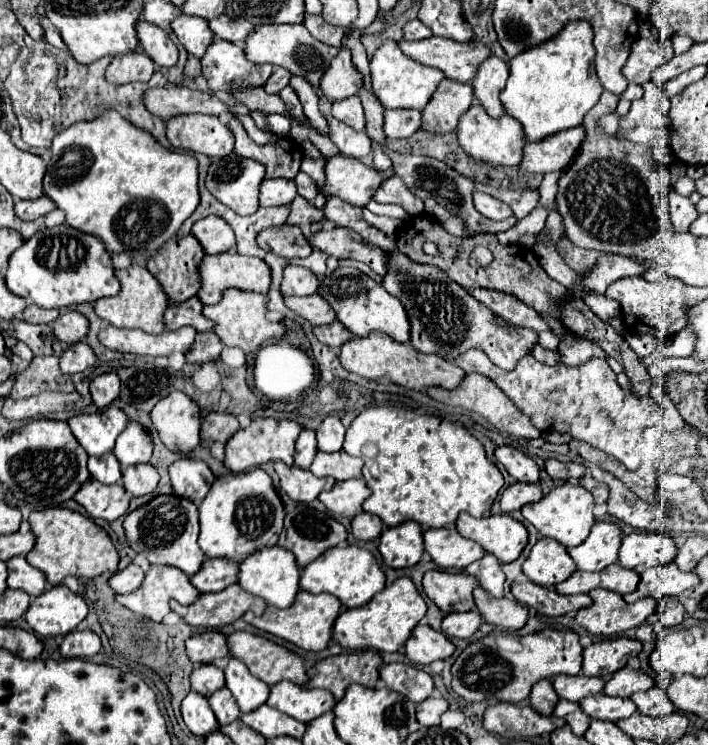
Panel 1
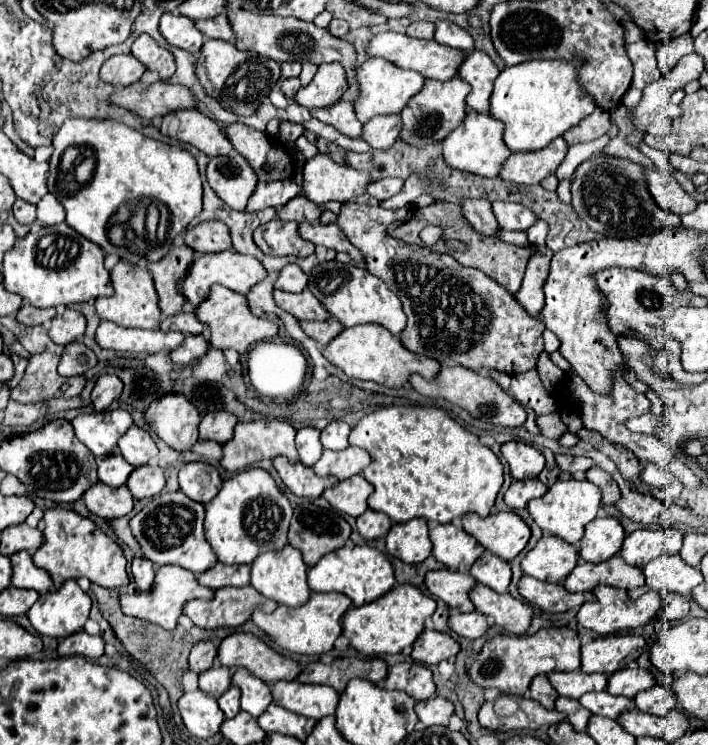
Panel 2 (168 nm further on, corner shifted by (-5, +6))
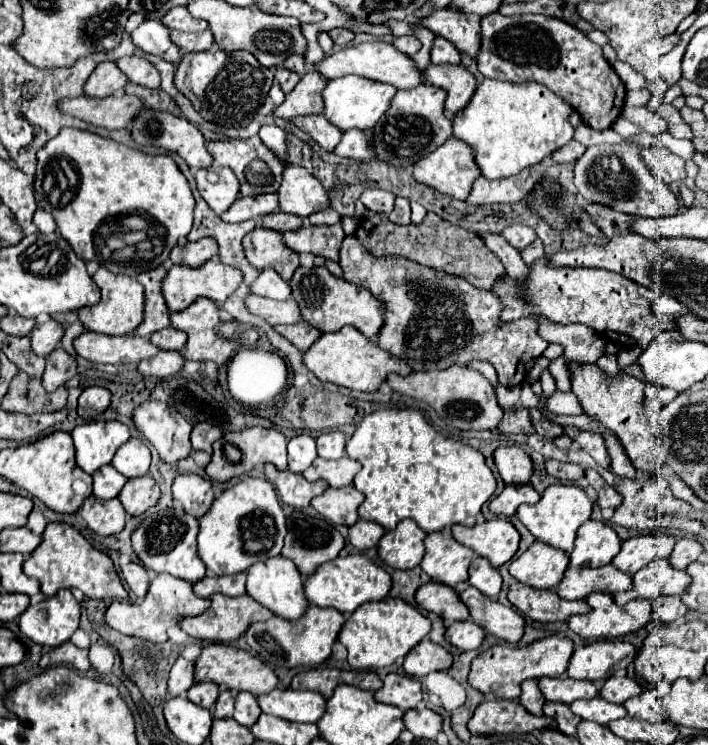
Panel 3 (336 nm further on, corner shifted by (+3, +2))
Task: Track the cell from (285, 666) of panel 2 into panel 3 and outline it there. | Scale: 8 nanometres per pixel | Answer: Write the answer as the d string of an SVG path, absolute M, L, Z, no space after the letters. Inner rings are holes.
M210 643L202 649L202 653L198 655L198 659L194 663L194 679L198 683L200 681L212 681L216 685L224 685L230 691L248 691L256 697L276 689L276 685L278 685L278 677L274 675L274 671L264 661L250 655L248 651L236 649L236 647L226 645L226 643Z

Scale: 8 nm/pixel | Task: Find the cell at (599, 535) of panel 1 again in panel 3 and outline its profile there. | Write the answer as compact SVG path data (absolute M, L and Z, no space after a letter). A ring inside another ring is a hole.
M586 521L576 533L574 551L570 553L572 567L604 567L620 551L620 537L604 521Z

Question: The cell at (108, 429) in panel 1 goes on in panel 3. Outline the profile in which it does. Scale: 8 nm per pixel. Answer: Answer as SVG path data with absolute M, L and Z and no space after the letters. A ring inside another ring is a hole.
M88 421L78 425L72 431L74 447L76 447L76 463L86 473L96 473L100 467L108 465L116 453L116 449L126 443L130 431L120 421Z

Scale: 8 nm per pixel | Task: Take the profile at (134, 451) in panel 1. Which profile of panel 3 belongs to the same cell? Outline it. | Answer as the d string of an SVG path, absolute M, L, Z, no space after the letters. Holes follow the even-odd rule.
M128 439L114 455L112 467L124 477L142 477L150 467L150 449L140 439Z

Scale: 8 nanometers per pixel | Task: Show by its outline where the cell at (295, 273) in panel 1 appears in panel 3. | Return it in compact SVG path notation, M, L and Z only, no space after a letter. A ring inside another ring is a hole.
M262 269L260 275L254 279L254 283L250 285L250 291L254 295L270 297L276 301L290 299L290 285L274 269Z

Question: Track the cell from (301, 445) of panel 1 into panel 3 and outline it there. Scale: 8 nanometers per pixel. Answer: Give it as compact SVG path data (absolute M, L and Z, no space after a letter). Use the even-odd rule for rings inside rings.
M302 433L288 441L288 469L292 473L306 471L316 457L316 441L310 435Z

